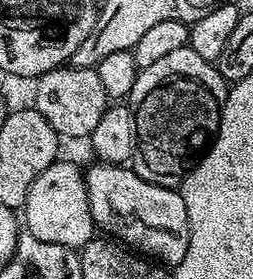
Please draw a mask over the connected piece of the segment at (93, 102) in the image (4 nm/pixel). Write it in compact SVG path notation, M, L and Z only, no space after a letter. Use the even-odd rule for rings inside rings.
M62 65L51 69L47 73L37 76L38 89L36 90L37 105L36 110L47 117L47 125L57 131L58 136L69 139L84 140L99 125L99 117L103 117L107 106L107 96L103 89L103 84L99 82L99 73L92 67L74 67L72 65Z

